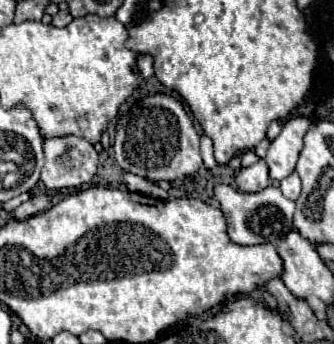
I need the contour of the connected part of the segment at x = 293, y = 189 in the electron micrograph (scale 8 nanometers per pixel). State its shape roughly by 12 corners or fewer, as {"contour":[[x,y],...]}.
{"contour":[[295,171],[281,181],[281,191],[291,201],[301,193],[301,181]]}

